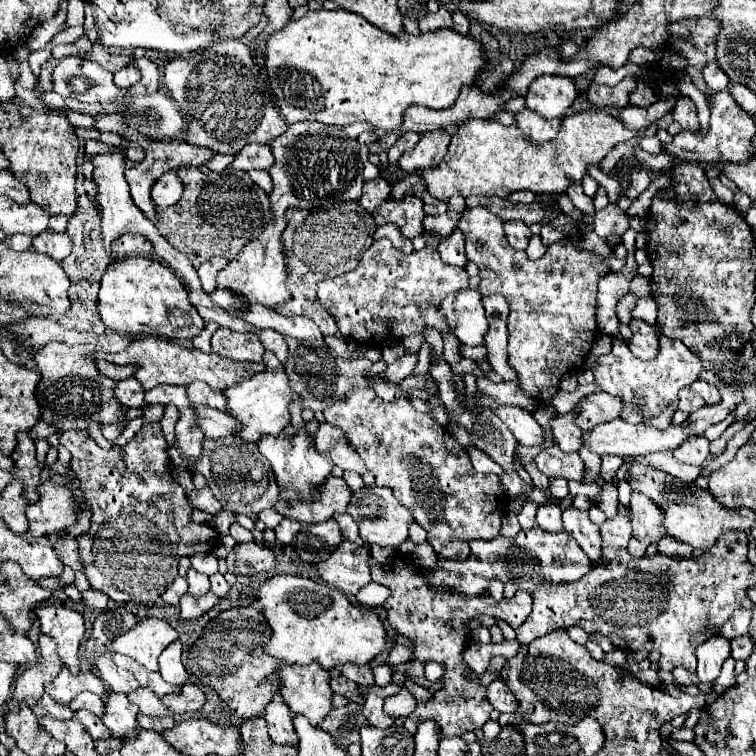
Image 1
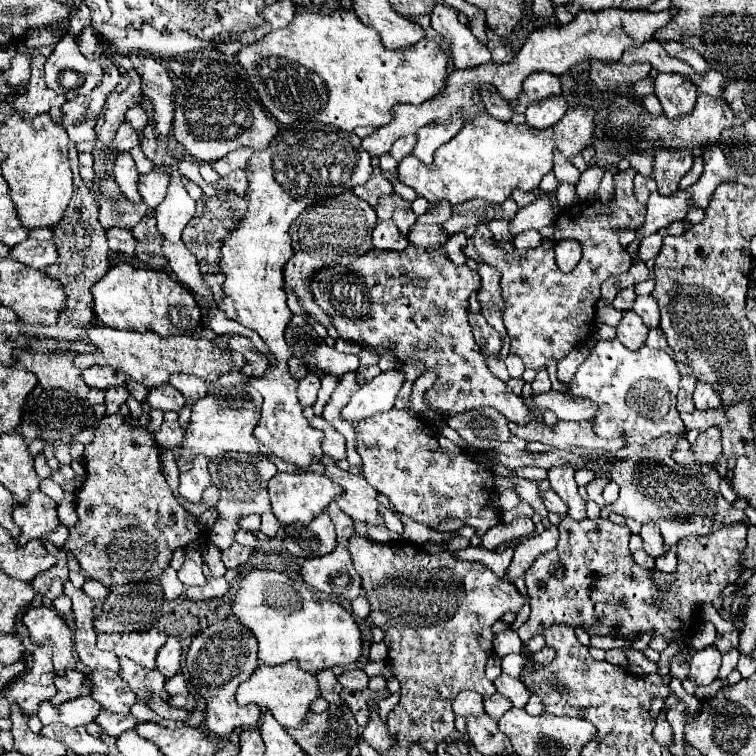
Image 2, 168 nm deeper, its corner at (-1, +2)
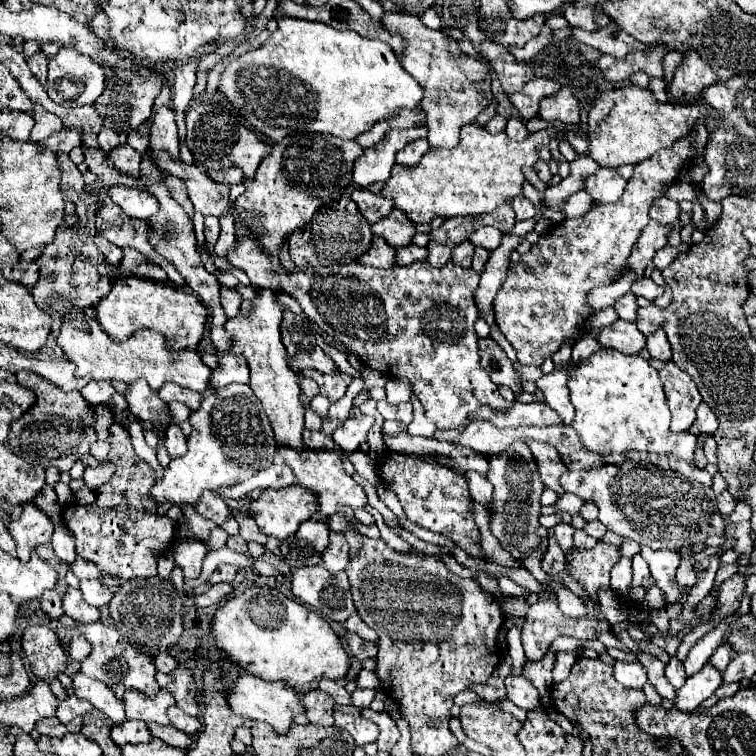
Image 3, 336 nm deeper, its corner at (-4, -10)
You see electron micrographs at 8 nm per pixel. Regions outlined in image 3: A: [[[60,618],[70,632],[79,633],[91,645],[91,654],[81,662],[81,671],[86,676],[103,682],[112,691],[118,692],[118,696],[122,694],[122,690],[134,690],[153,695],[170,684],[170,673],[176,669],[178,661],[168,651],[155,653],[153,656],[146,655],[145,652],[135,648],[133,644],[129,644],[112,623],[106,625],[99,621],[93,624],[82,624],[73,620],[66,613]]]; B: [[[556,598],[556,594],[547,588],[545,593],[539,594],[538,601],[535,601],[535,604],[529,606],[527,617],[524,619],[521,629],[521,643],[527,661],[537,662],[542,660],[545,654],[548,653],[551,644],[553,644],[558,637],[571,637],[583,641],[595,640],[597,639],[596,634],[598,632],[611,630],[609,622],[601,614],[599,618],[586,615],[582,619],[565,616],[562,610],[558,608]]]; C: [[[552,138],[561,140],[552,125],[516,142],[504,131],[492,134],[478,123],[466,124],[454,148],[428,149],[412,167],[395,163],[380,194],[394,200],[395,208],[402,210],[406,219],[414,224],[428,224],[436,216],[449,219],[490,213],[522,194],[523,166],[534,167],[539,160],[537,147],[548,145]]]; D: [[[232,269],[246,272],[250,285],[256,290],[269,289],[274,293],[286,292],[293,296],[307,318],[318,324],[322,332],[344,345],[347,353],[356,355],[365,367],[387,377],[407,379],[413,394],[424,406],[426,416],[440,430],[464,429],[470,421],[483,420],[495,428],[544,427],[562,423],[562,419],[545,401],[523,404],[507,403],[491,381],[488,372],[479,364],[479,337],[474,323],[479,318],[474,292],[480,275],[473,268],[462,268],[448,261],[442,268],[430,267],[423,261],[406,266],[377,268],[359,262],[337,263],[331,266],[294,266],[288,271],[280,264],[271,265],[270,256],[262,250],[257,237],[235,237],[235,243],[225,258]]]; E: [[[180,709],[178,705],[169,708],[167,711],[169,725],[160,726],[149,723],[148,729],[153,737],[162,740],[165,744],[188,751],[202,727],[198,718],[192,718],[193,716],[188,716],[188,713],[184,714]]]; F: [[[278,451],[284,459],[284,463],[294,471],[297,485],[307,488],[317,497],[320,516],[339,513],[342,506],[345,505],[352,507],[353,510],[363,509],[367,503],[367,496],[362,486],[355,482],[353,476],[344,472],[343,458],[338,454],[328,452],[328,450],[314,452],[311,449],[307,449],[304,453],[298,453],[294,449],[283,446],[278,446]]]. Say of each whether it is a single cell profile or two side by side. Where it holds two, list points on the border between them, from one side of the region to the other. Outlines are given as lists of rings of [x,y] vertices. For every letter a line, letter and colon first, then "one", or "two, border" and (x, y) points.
A: two, border (152, 656), (154, 678), (161, 688)
B: one
C: one
D: two, border (511, 405), (509, 408), (500, 410), (488, 404), (481, 404), (469, 416), (471, 420)
E: two, border (169, 724), (178, 727), (193, 738)
F: one

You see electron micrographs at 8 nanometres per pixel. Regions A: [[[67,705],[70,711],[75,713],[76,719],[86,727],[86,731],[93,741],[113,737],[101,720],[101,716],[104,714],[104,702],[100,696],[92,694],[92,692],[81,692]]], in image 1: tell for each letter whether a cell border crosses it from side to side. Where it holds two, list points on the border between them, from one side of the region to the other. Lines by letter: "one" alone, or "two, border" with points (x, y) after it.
A: two, border (75, 713), (78, 709), (84, 708), (100, 717)

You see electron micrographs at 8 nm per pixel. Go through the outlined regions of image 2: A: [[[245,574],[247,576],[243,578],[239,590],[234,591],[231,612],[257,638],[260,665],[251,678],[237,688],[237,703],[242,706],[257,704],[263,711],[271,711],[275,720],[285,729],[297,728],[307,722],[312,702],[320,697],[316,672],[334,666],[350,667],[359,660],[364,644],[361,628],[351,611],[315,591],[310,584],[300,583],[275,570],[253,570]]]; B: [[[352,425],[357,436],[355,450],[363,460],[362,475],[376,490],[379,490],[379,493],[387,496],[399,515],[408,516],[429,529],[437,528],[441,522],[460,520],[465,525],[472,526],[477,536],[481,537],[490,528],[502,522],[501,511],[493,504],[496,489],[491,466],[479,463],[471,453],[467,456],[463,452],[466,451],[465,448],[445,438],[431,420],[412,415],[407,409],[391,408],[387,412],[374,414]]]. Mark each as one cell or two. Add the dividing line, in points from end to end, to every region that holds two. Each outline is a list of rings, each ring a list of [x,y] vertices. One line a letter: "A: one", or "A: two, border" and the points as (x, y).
A: two, border (260, 664), (276, 665), (284, 661), (295, 660), (300, 667), (315, 673)
B: one

